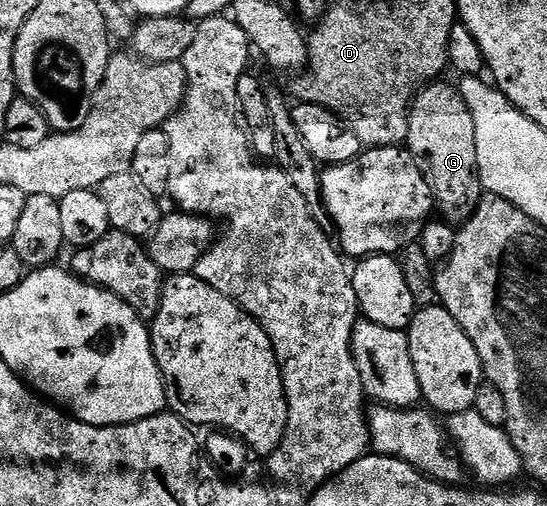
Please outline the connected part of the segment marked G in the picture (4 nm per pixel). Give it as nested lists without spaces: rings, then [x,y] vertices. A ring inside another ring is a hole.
[[[442,82],[431,83],[414,96],[405,146],[410,154],[417,158],[420,169],[426,174],[437,214],[442,214],[439,216],[451,225],[461,225],[478,212],[478,206],[484,194],[476,165],[476,125],[472,122],[472,113],[468,105],[464,105],[464,97],[459,88],[454,85],[449,87],[448,84]]]

